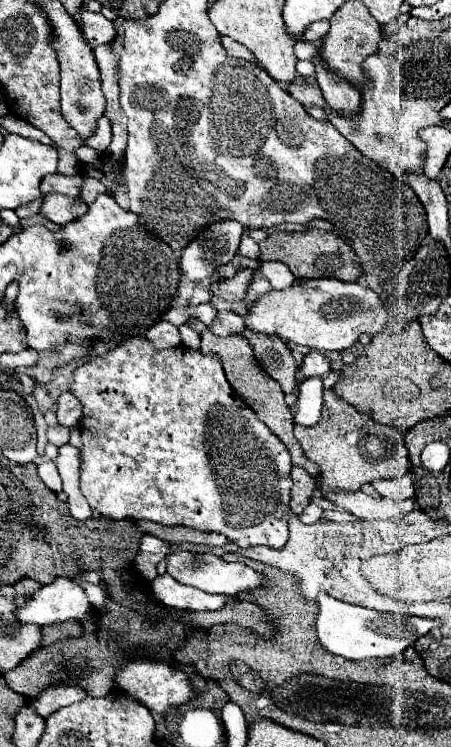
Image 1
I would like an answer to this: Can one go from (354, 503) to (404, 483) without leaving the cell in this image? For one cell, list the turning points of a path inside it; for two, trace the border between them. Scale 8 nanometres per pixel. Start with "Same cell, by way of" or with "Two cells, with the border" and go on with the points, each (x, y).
Two cells, with the border (381, 497), (390, 500), (395, 500), (396, 502), (401, 502), (407, 499), (414, 498)

